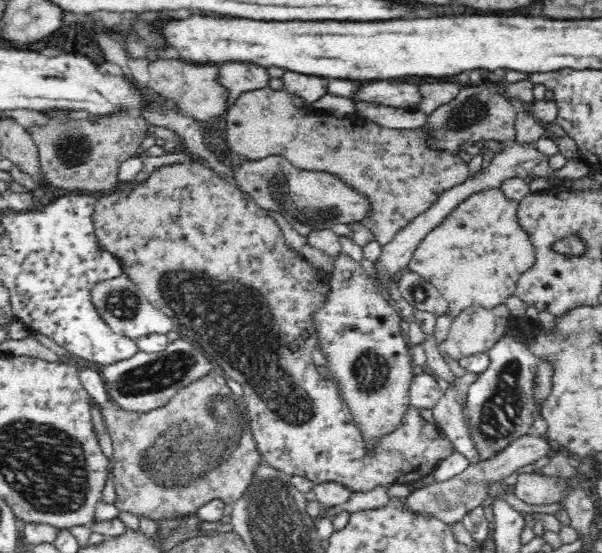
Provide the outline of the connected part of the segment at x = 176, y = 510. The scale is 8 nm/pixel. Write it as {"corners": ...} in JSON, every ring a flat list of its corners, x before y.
{"corners":[[216,367,210,371,210,375,194,381,186,389,180,389,163,407,153,408,152,411,146,412,127,411,126,408,120,407,118,403,108,400,103,409,100,408,100,411,112,440,112,491,116,492,114,505,119,512,129,511,138,518,144,516,156,521,160,519,172,519,172,517,178,517,179,515,196,514,197,509,200,509,204,503,208,503,212,499,220,499,225,504,233,504,235,501,238,501,239,497,242,497,247,487,251,485,252,478,256,475,256,471,258,471,260,465,264,465,263,456,258,450,257,443,249,427,248,413,246,413,247,406,244,397,235,396,232,393,227,387,227,378]]}

